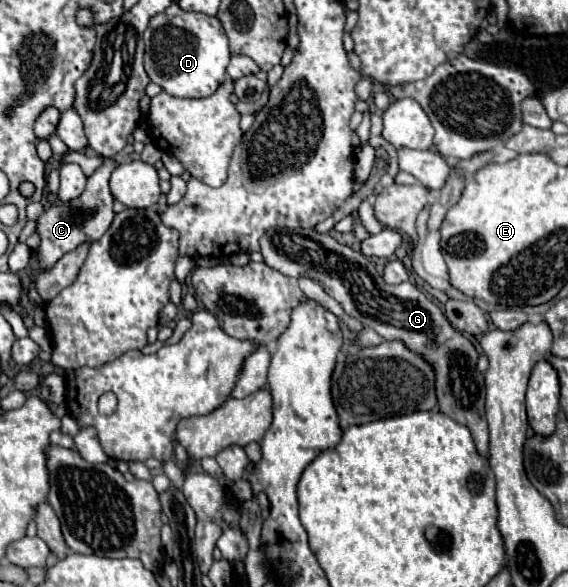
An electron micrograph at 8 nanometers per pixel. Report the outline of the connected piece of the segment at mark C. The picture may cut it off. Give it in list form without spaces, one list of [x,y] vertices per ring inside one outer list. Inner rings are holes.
[[[106,159],[106,163],[100,169],[96,169],[92,177],[88,177],[88,185],[80,197],[76,197],[68,203],[62,203],[62,205],[50,205],[38,217],[36,233],[40,235],[40,245],[36,249],[36,259],[38,259],[40,271],[52,269],[52,265],[56,265],[56,261],[62,255],[74,251],[78,245],[82,245],[86,241],[90,241],[90,243],[98,241],[108,231],[108,227],[114,219],[114,211],[112,211],[114,197],[108,189],[108,179],[110,179],[112,169],[114,169],[114,161]]]

